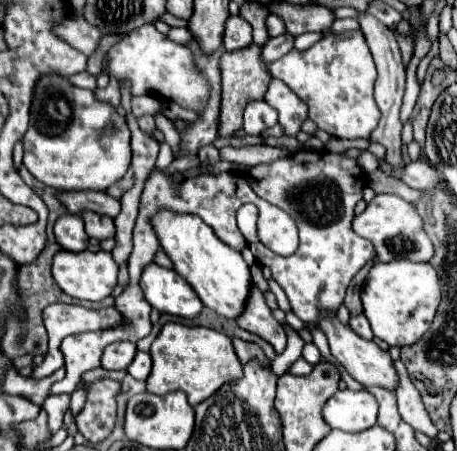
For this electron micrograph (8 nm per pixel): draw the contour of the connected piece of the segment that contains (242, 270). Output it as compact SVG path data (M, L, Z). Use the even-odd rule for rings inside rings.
M161 208L155 218L151 218L151 226L161 248L171 258L173 270L191 284L201 302L225 318L237 318L243 312L251 288L249 266L245 264L241 254L223 244L215 236L213 228L193 214L179 214Z

